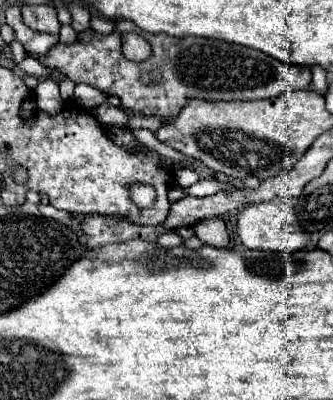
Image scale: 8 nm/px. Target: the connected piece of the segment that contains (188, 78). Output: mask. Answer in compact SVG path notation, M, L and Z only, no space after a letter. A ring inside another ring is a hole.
M118 19L116 31L110 35L94 33L90 41L76 39L74 43L56 43L50 51L38 59L50 69L62 71L74 83L86 83L100 89L104 95L116 95L124 111L160 117L162 123L170 123L178 117L178 111L190 99L204 101L256 101L286 95L290 91L308 89L312 73L308 67L288 65L262 51L206 39L206 37L170 37L152 35L140 31L138 25ZM126 31L138 31L150 45L152 57L144 63L124 59L120 51L120 35Z

